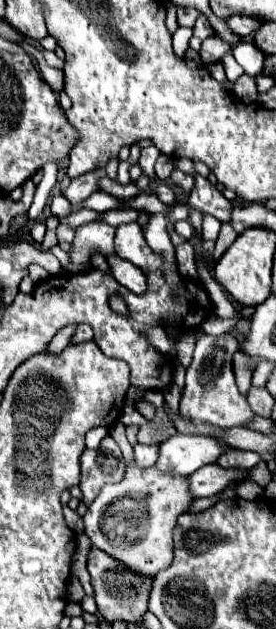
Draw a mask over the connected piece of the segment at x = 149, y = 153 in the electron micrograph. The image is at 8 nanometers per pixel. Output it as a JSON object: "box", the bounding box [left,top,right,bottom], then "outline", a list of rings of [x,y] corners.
{"box":[139,146,161,178],"outline":[[[149,146],[149,148],[143,148],[143,150],[141,150],[139,164],[141,164],[145,176],[155,178],[155,170],[153,170],[153,166],[155,166],[155,160],[159,158],[159,154],[161,154],[161,152],[159,152],[155,146]]]}

